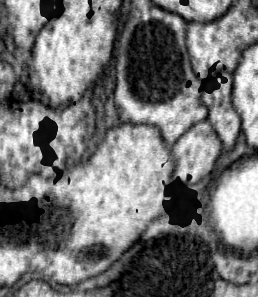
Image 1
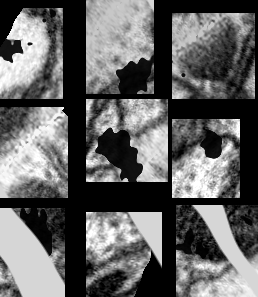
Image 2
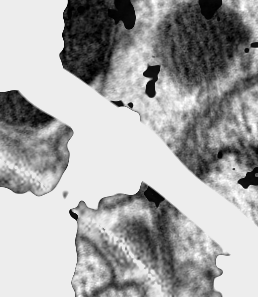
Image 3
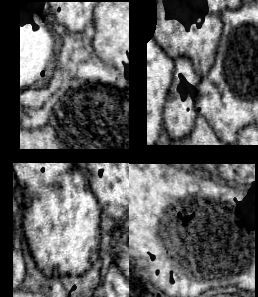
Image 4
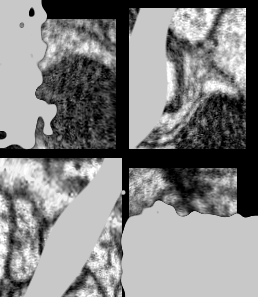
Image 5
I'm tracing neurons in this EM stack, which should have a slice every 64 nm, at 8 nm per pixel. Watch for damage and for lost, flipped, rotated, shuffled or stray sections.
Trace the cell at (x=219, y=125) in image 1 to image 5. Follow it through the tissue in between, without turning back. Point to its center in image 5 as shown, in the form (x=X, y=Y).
(x=26, y=262)

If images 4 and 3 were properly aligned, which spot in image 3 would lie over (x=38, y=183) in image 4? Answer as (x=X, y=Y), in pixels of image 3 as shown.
(x=191, y=279)

